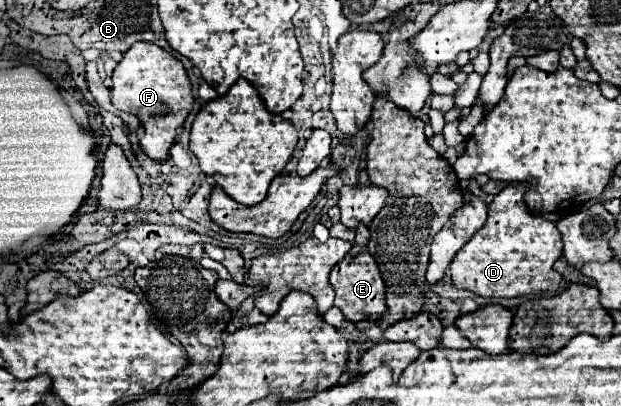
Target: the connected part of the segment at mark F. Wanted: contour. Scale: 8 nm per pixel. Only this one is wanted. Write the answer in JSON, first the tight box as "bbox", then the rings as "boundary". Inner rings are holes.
{"bbox":[111,42,193,162],"boundary":[[[139,42],[123,54],[123,60],[113,70],[111,104],[121,112],[129,112],[139,118],[145,128],[145,136],[139,140],[143,152],[149,158],[163,162],[169,158],[169,148],[175,144],[177,128],[185,122],[193,108],[191,82],[177,58],[155,44]]]}

